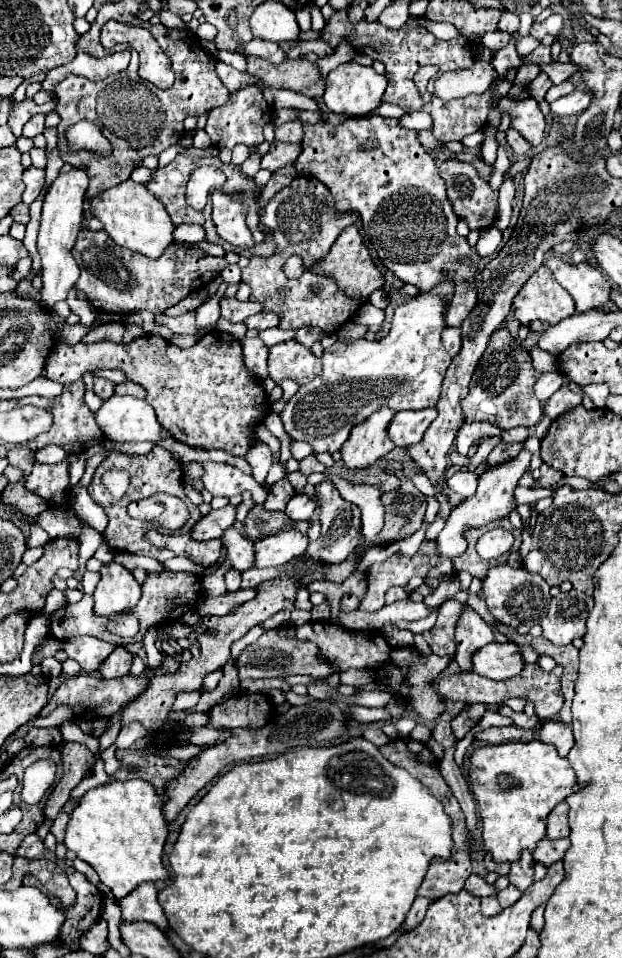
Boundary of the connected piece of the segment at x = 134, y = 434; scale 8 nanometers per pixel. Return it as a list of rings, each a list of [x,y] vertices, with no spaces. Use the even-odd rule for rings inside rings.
[[[112,396],[96,412],[96,422],[108,440],[116,442],[160,442],[162,426],[146,400]]]

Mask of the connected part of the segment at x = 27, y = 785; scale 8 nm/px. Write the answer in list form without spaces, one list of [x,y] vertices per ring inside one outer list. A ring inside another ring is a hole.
[[[42,760],[34,762],[32,766],[26,768],[26,774],[24,774],[22,800],[26,804],[38,804],[52,784],[54,784],[54,770],[48,770],[46,774],[42,774]]]

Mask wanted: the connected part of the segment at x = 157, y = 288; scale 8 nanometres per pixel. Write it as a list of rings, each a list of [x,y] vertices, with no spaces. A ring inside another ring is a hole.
[[[82,230],[74,246],[74,258],[80,266],[80,278],[76,288],[82,290],[88,302],[97,312],[130,314],[134,310],[150,310],[152,314],[162,314],[166,308],[176,306],[192,290],[210,284],[228,266],[224,258],[216,258],[198,248],[198,258],[192,248],[172,244],[160,258],[152,260],[144,254],[124,250],[116,244],[102,246],[100,238],[108,238],[106,232]]]

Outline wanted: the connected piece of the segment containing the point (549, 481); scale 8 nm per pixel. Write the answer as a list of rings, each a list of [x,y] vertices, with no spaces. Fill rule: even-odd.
[[[542,464],[542,466],[540,466],[540,474],[542,474],[542,476],[540,476],[540,480],[538,480],[538,482],[540,482],[540,486],[542,486],[542,488],[548,488],[548,486],[552,486],[552,484],[558,484],[558,482],[560,482],[560,478],[564,476],[562,472],[548,468],[546,464]]]

